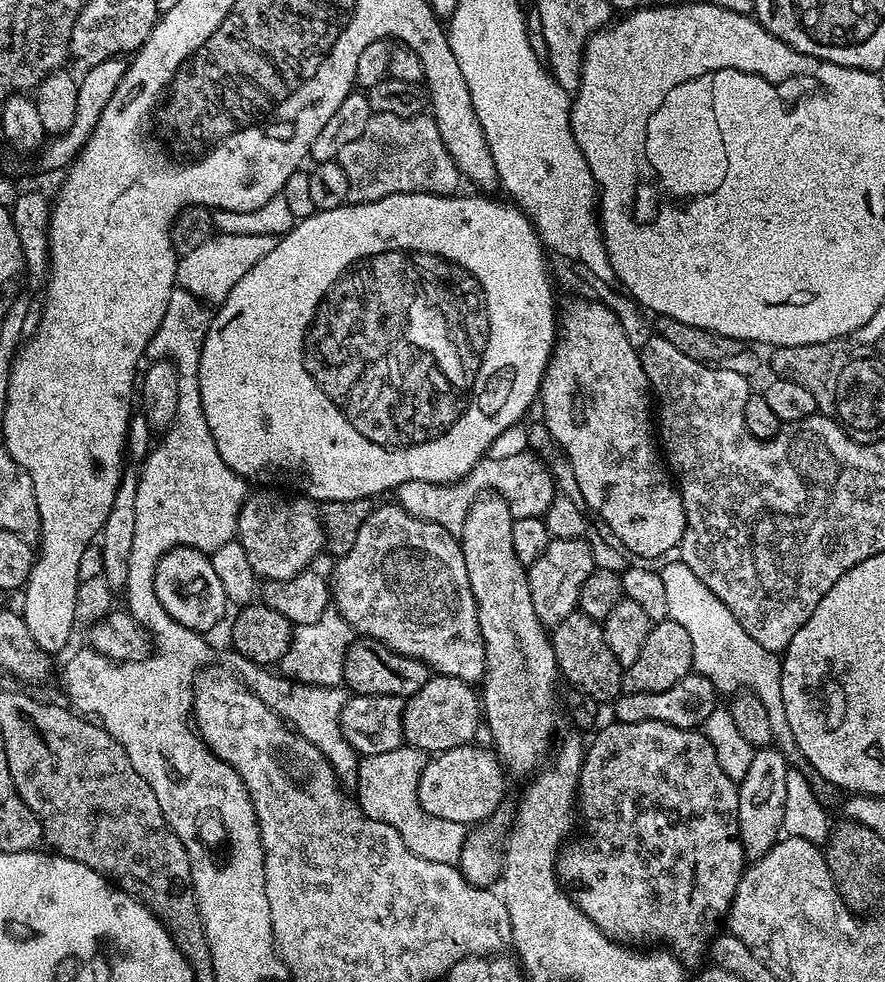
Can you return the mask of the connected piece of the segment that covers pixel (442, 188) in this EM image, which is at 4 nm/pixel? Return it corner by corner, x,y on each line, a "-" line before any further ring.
385,112
373,114
364,133
341,150
338,163
346,170
346,182
350,182
350,204
411,192
451,196
462,184
458,166
454,166
454,158
450,158
442,134
438,134
436,121
428,114
410,117

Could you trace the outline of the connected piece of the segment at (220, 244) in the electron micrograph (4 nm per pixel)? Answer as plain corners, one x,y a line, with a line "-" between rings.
213,234
202,246
190,250
176,262
176,283
209,306
219,306
234,290
238,278
242,278
257,262
262,262
270,250
274,250
277,237
270,234

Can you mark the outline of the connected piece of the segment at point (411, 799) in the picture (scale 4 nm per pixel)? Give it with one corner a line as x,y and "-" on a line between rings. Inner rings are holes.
411,746
390,750
390,754
370,754
363,757
357,766
354,796
367,816
378,822
386,822
386,826
394,826
394,830
402,834
402,842
406,842
406,846
410,846
410,850
418,854
418,858
457,865
469,829
458,822
434,818
426,814
426,810
422,810
416,791
420,771
425,763
426,753

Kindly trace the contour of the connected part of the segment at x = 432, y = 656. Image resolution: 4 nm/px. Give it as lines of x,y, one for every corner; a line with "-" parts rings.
389,502
389,504
382,505
381,508
380,505
373,507
372,513
366,518
366,522
362,522
362,530
358,530
358,539
354,541
354,546
350,546
350,554
339,557
335,563
336,565
332,568
332,576
330,575
331,603
336,611
342,614
342,618
346,618
346,622
361,637
369,640
380,640
386,646
390,646
390,650
422,661
433,673
462,678
471,685
483,681
486,654
484,653
484,643
478,626
478,610
474,602
474,590
470,590
470,578
466,578
466,558
460,549
459,539
453,533
446,531
442,526
432,524
428,520
411,516
399,504

